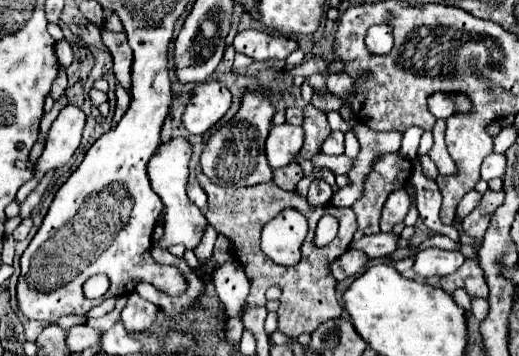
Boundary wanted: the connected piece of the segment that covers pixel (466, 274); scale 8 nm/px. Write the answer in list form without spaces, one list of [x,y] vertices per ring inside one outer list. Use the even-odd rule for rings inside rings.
[[[466,259],[466,263],[456,273],[442,277],[440,287],[448,293],[452,293],[456,287],[464,287],[468,291],[468,295],[488,297],[488,285],[482,277],[482,269],[470,259]]]

